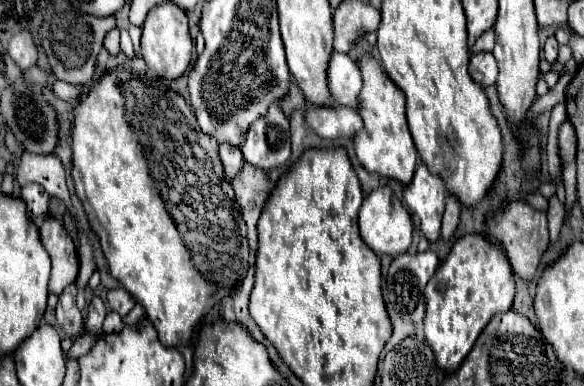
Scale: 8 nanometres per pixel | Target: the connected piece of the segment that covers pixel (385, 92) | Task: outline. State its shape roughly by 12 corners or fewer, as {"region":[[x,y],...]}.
{"region":[[372,54],[364,86],[354,136],[360,164],[408,184],[418,150],[406,96]]}

